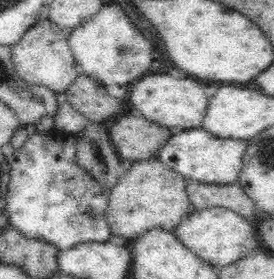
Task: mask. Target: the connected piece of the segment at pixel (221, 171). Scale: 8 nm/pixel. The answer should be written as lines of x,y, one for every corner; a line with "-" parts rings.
201,127
184,129
180,133
170,136
166,145
159,151
162,165
169,167
186,180
200,183
230,185
234,184
240,175
244,163
248,140
226,139
214,137

